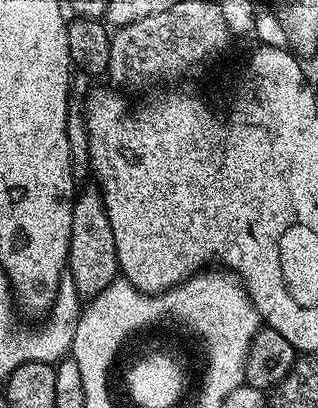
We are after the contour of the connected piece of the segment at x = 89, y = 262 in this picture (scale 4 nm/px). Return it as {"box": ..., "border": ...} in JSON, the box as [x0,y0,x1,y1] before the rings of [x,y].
{"box":[67,184,120,300],"border":[[[95,184],[81,185],[76,196],[70,224],[67,273],[84,300],[97,298],[120,274],[118,248],[114,248],[114,228],[110,228],[110,216],[106,216],[104,198]]]}

